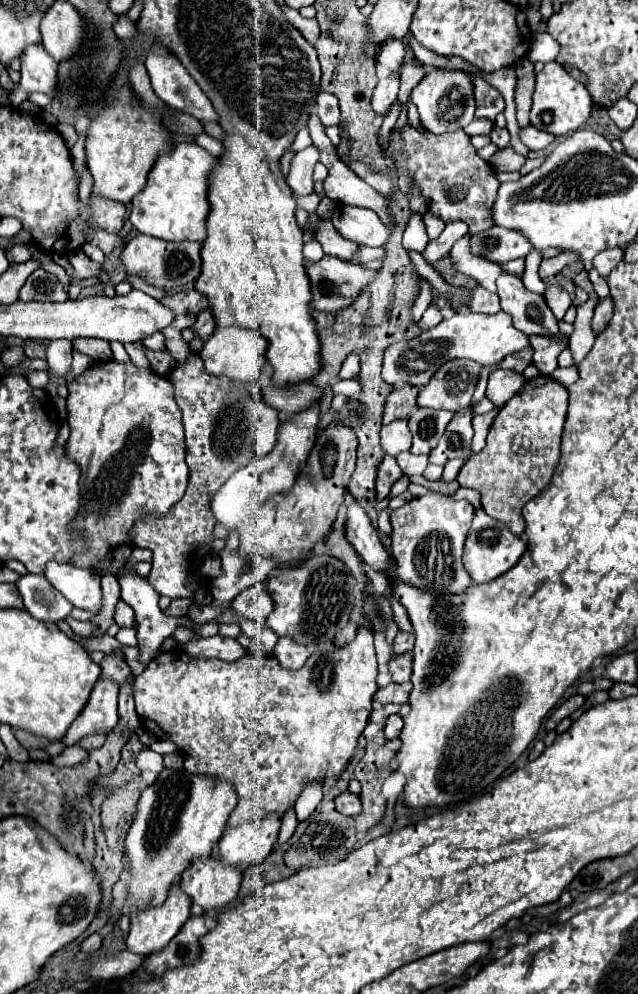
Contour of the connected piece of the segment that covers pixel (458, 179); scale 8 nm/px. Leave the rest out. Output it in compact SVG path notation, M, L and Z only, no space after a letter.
M406 121L400 131L390 133L390 145L384 153L394 169L404 169L408 173L426 199L428 211L438 215L444 223L464 221L470 227L470 233L492 227L492 221L488 221L488 205L492 205L500 181L496 179L492 165L478 155L464 129L434 135L428 129L416 129Z

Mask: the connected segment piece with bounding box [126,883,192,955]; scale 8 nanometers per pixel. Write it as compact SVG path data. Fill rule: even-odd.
M174 883L172 889L168 891L168 899L162 905L148 905L140 909L136 915L132 915L132 929L126 937L128 949L140 955L150 955L164 949L190 917L190 909L192 909L192 899L182 891L180 883Z

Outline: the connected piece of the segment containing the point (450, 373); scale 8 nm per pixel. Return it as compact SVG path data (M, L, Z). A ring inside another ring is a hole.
M470 359L448 361L432 377L432 381L420 389L418 407L462 411L472 403L472 393L480 379L480 365Z

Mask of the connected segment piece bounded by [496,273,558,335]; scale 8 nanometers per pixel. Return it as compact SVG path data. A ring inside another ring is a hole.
M502 273L496 281L502 311L510 313L512 325L526 335L552 335L558 333L556 317L552 317L542 295L524 287L520 277Z

